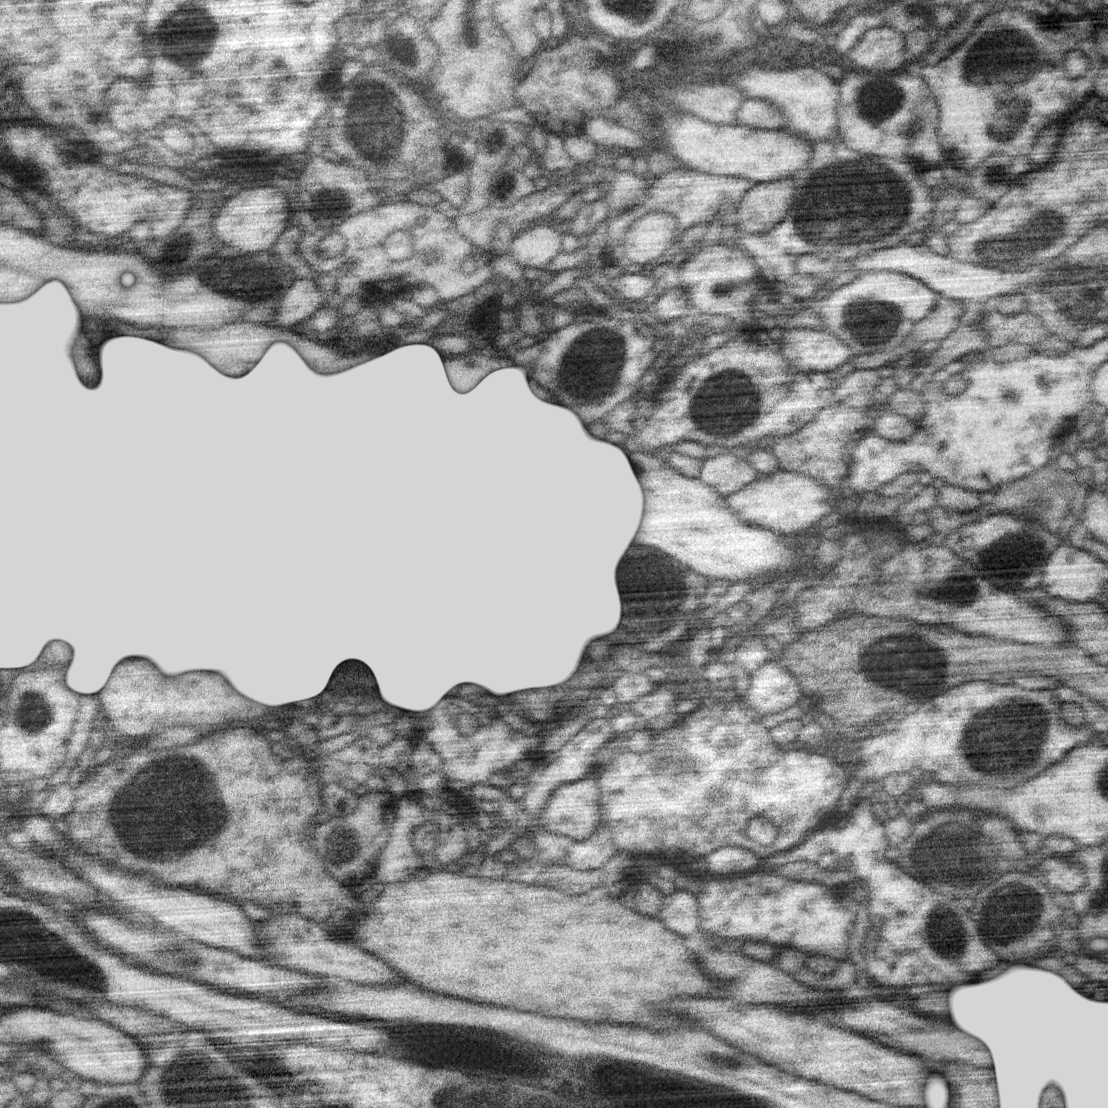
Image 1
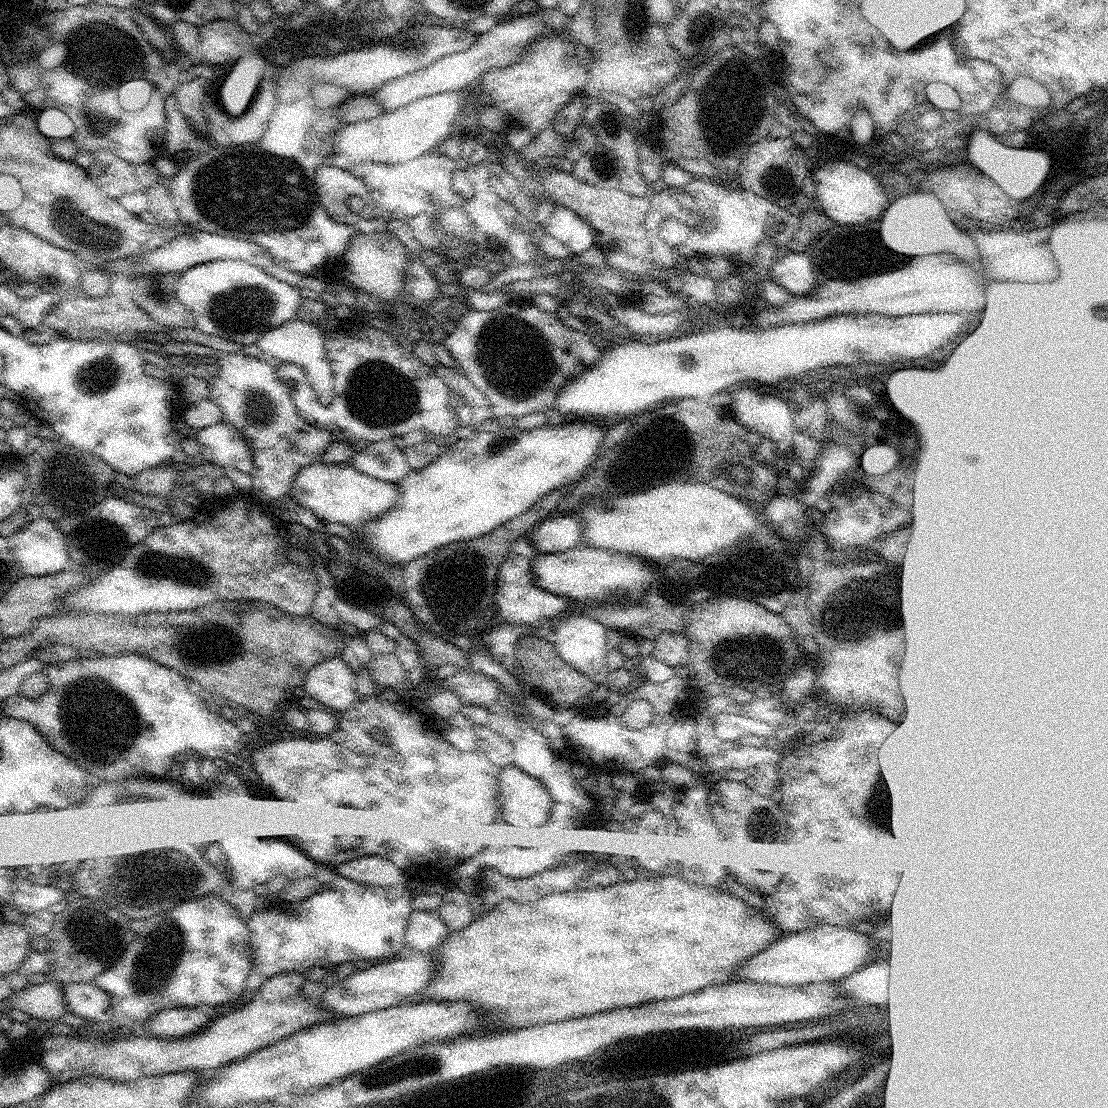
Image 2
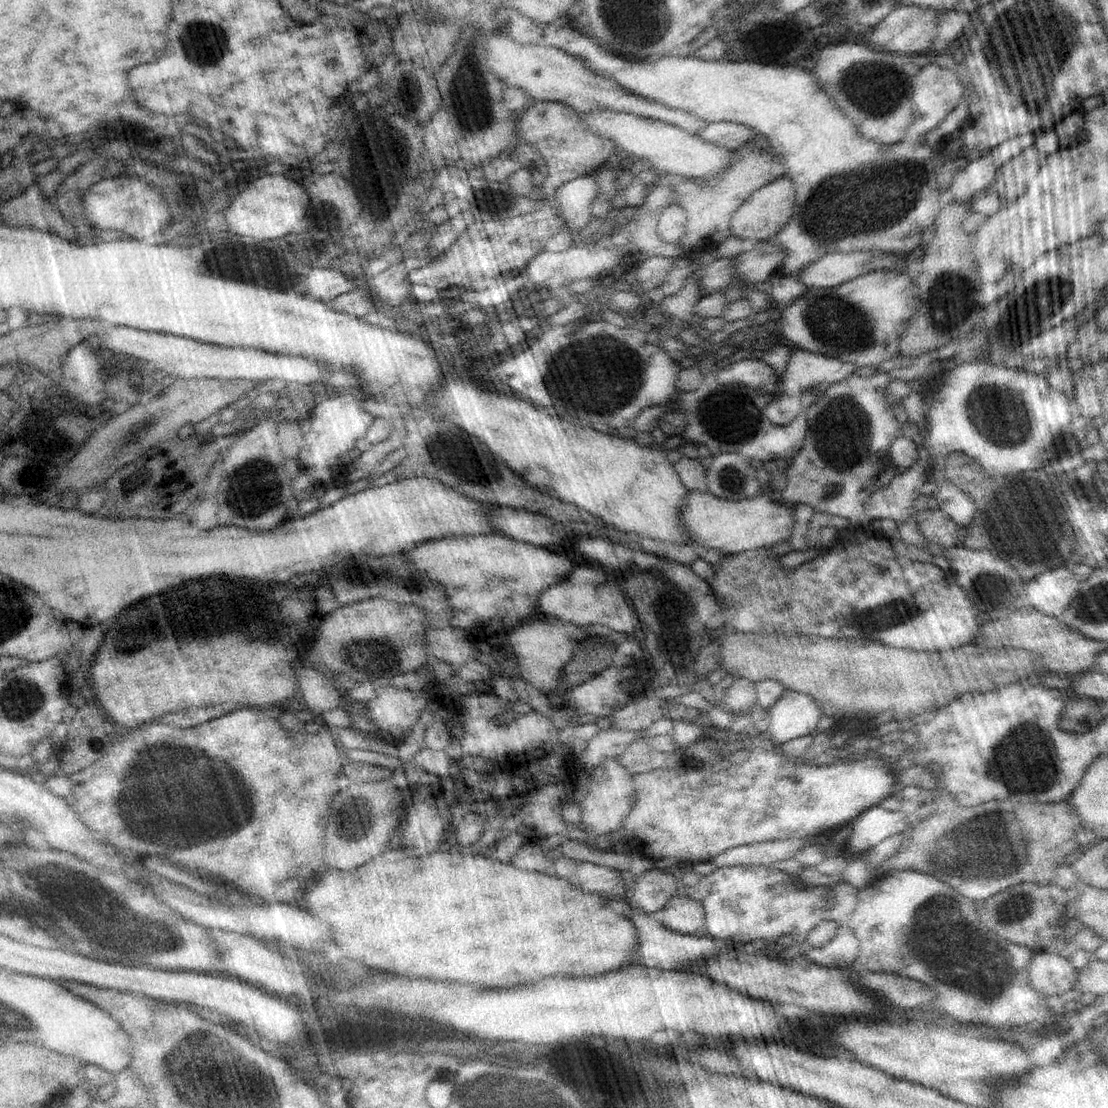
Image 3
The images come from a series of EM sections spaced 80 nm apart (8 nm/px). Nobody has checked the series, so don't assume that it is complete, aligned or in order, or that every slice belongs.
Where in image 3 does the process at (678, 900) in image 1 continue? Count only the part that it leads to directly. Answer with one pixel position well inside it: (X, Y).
(685, 915)

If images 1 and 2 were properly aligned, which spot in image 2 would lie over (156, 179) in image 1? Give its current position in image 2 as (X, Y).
(951, 163)

